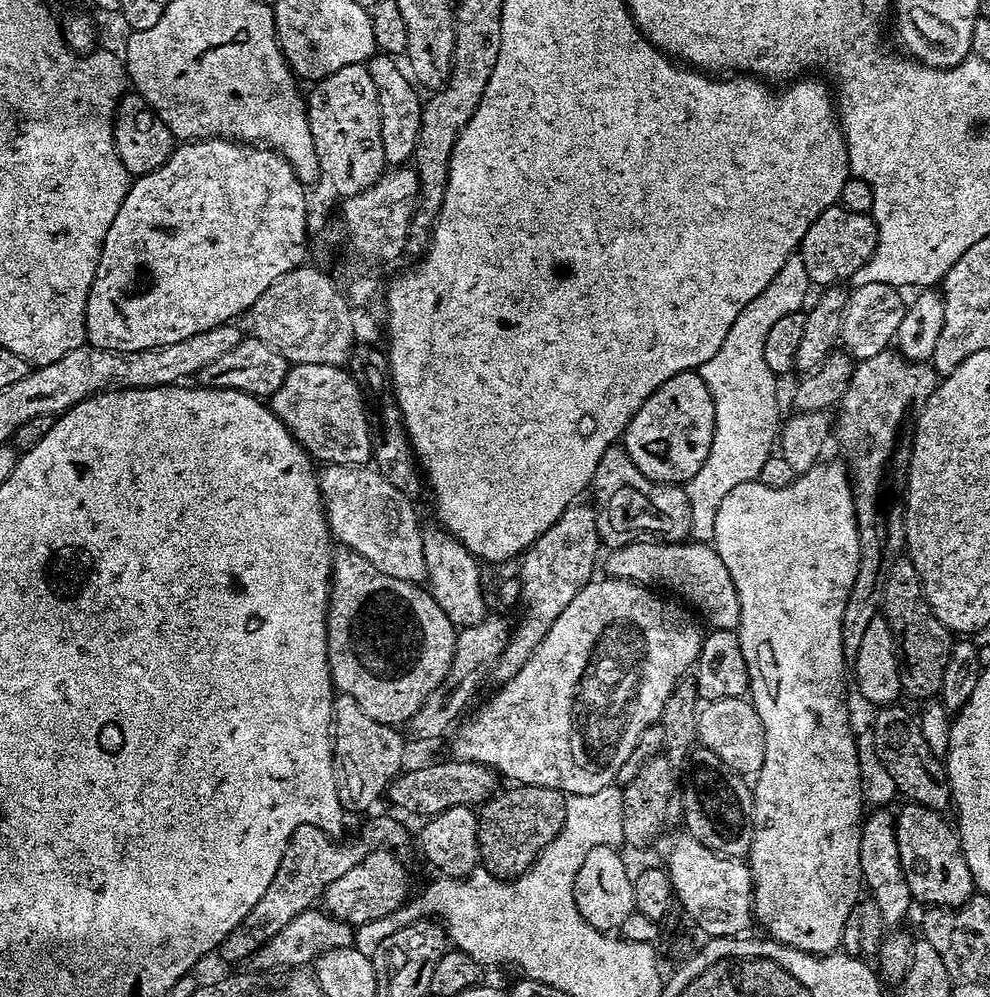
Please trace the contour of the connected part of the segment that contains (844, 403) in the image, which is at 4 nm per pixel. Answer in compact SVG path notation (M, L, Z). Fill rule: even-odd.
M884 349L871 358L855 363L846 394L838 405L838 416L836 420L834 418L832 438L843 456L841 459L852 481L860 552L876 548L876 552L880 552L880 560L876 560L876 564L880 564L885 573L890 563L890 546L894 540L888 535L888 520L880 509L884 474L896 448L898 430L908 408L916 400L921 401L932 394L937 383L938 373L929 363L907 360L895 349Z

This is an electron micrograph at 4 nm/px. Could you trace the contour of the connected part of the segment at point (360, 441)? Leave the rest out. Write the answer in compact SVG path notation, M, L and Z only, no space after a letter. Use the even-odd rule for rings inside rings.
M339 364L291 365L286 380L271 396L270 407L313 461L364 466L372 460L373 425L366 397L347 367Z

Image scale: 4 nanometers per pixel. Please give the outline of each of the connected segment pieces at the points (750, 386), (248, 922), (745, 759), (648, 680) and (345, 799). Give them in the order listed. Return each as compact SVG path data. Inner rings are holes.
M799 254L789 256L782 270L774 274L770 286L734 318L734 326L730 326L730 334L726 334L722 346L718 346L718 354L698 370L702 382L706 382L706 390L710 390L714 398L714 442L710 442L710 454L706 454L706 462L702 462L698 474L683 485L690 502L693 541L714 541L714 521L722 498L726 498L734 486L756 480L766 458L773 455L777 447L782 415L780 400L776 397L778 376L766 366L766 334L770 334L778 318L799 312L809 303L808 288L810 281L802 258Z
M380 816L373 824L366 825L353 844L340 845L339 839L318 830L318 826L312 823L298 826L298 830L290 834L290 842L286 842L282 862L278 862L278 870L274 870L274 878L270 878L266 894L262 894L262 898L254 902L254 910L250 910L250 914L246 914L246 918L242 918L242 922L230 930L230 934L220 944L218 956L228 964L236 964L239 960L248 962L264 943L289 925L292 918L313 907L323 897L330 882L338 882L346 870L354 870L354 866L362 863L373 850L381 846L388 850L400 850L407 840L407 830L388 816Z
M739 696L707 701L699 709L696 718L696 735L699 743L709 748L721 764L726 765L732 772L737 774L759 772L766 742L762 730L762 718L758 718L758 710L754 710L751 699Z
M593 579L576 595L574 602L570 602L570 606L566 606L566 610L562 610L562 614L558 614L554 626L550 626L546 638L542 638L538 650L534 650L534 654L530 654L530 658L522 666L522 670L518 670L518 674L514 674L514 678L503 681L497 687L500 689L497 690L496 696L489 698L488 705L469 724L461 723L455 729L457 732L456 737L452 740L451 752L455 759L485 764L488 768L493 768L503 779L505 776L508 782L546 786L568 796L595 794L603 788L613 787L618 769L622 767L622 762L626 762L626 758L630 758L638 738L642 736L642 730L646 730L646 726L659 721L662 710L666 706L666 698L670 698L670 694L676 688L676 683L689 675L690 669L699 658L702 631L700 632L699 626L688 617L687 610L689 611L689 609L687 607L679 608L674 601L659 596L661 594L659 591L643 584L633 583L631 580L603 579Z
M337 695L332 702L332 755L336 765L336 789L345 813L364 812L376 799L387 793L388 785L400 775L404 764L404 740L390 724L374 722L358 702L349 696Z

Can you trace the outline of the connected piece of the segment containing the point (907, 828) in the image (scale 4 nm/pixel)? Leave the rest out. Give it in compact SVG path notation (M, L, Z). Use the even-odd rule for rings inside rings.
M911 802L903 805L901 812L895 813L896 837L898 838L898 862L902 862L902 874L906 874L906 886L910 886L913 901L920 906L939 906L941 908L958 908L968 903L974 895L974 885L970 866L966 866L966 858L960 849L960 841L953 825L944 821L939 812L930 810L921 804Z

